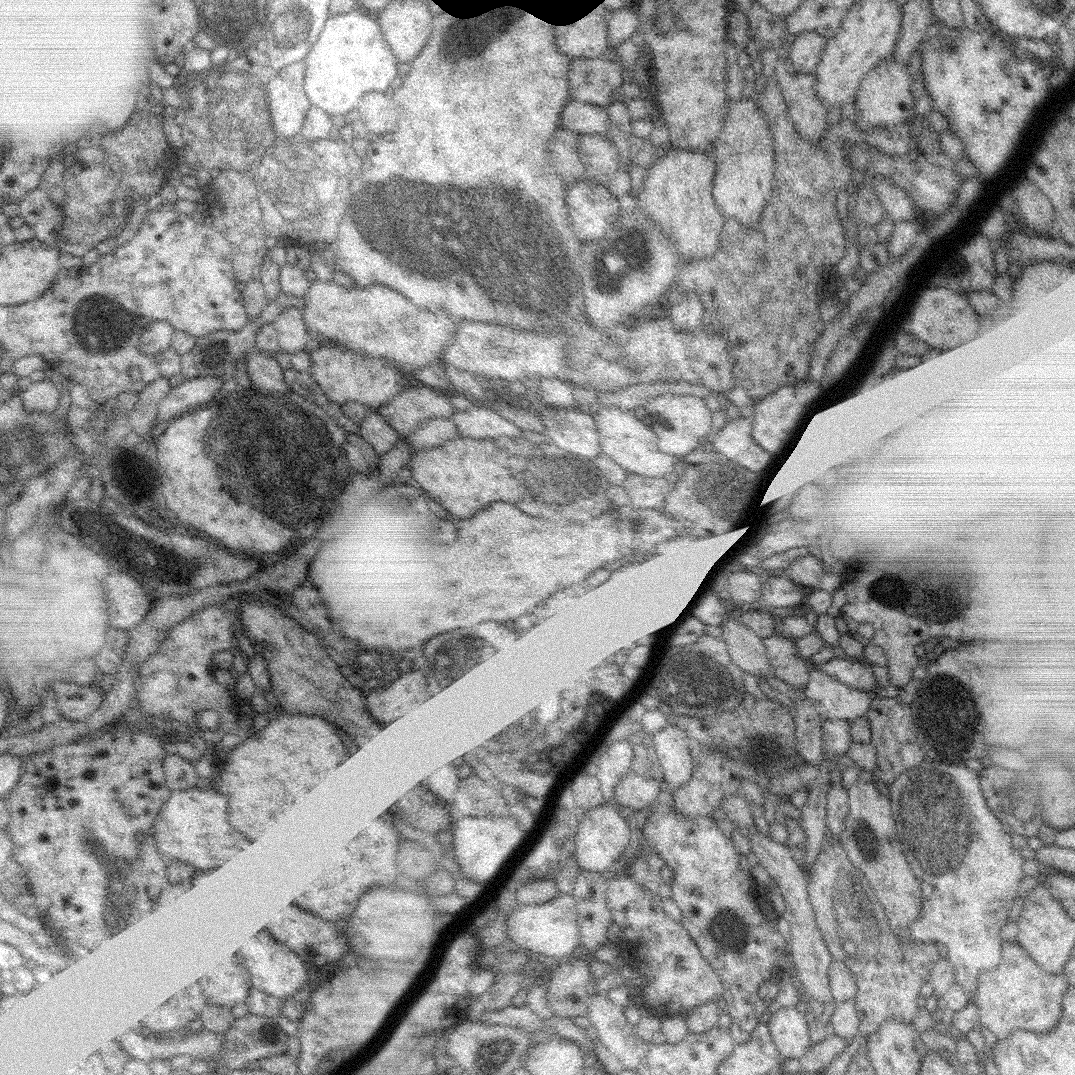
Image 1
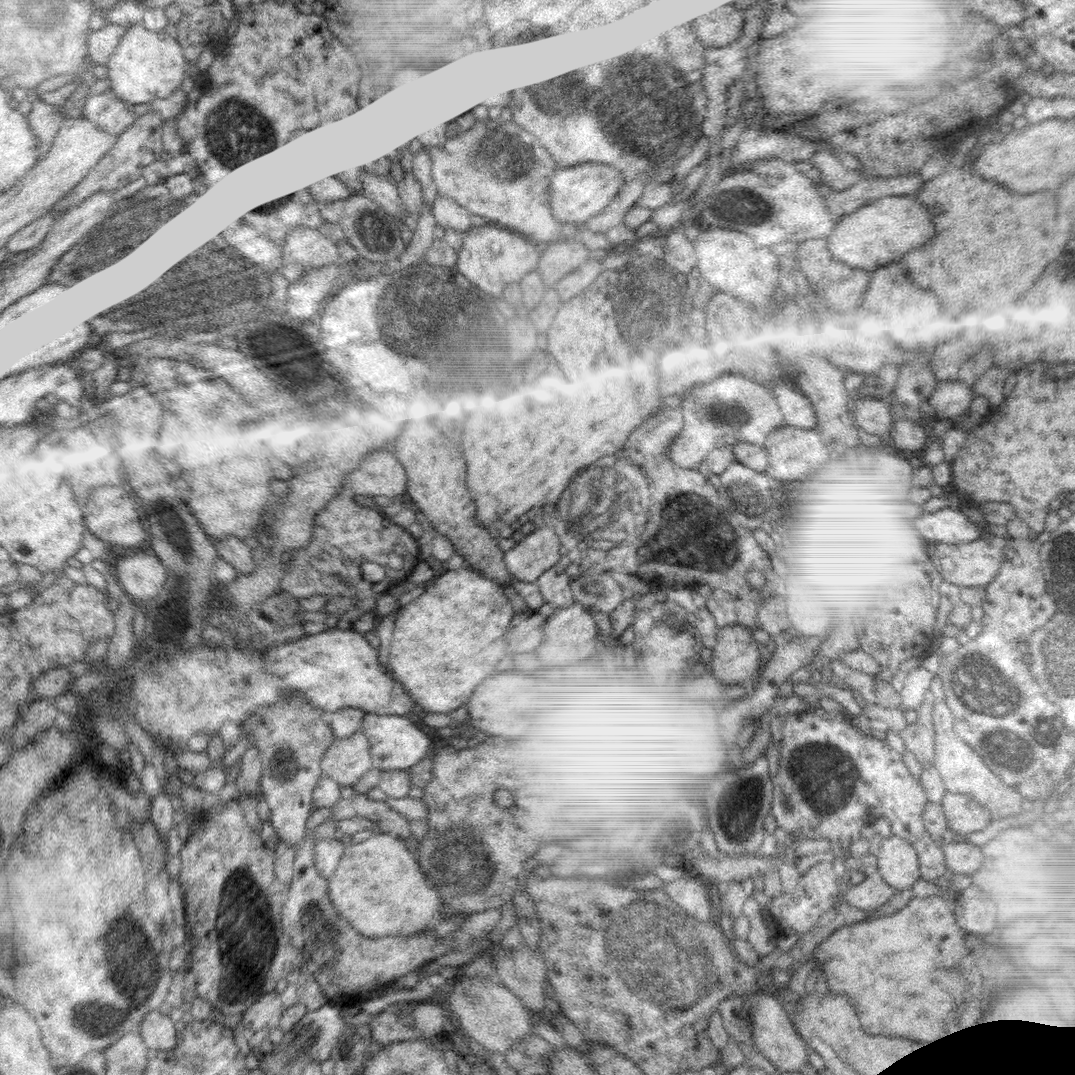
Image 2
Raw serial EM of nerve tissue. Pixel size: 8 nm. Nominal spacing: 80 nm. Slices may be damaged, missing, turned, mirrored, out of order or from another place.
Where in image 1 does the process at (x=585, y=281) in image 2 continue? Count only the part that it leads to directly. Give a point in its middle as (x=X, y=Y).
(x=486, y=423)

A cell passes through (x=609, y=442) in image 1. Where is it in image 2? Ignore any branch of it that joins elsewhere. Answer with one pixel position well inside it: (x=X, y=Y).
(x=728, y=259)

